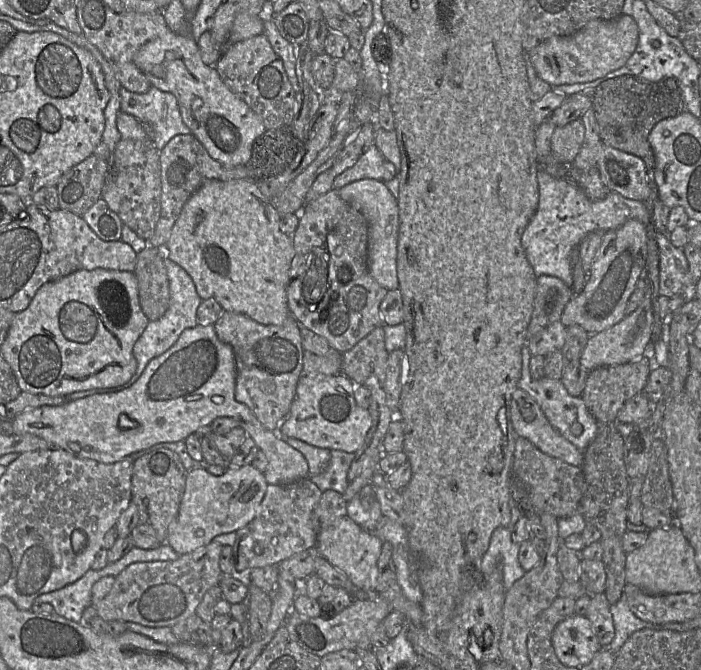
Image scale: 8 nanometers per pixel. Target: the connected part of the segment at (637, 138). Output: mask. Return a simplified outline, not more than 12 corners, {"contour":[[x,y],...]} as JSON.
{"contour":[[633,75],[591,97],[603,144],[644,161],[659,193],[648,137],[685,112],[680,88]]}

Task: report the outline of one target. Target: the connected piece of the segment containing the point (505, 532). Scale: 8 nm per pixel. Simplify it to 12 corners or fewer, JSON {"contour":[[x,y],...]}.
{"contour":[[510,528],[494,530],[481,560],[485,573],[502,564],[506,591],[526,573]]}

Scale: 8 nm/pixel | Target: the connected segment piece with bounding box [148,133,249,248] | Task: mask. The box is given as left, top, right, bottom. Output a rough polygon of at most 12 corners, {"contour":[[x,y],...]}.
{"contour":[[192,133],[160,151],[161,215],[149,245],[165,248],[185,204],[206,181],[249,179]]}

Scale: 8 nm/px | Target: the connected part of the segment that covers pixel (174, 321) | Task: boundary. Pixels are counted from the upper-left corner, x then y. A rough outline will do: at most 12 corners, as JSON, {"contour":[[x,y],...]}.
{"contour":[[165,254],[170,304],[133,346],[137,369],[198,325],[202,301],[190,275]]}

